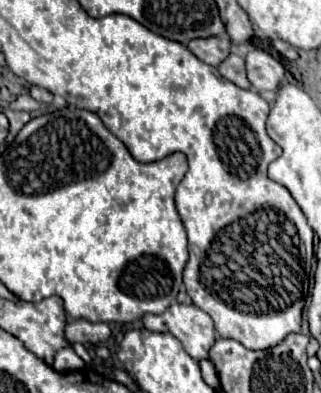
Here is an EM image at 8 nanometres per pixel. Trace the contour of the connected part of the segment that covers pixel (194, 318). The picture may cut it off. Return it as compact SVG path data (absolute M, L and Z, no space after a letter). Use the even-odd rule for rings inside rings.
M176 302L162 314L146 314L142 322L150 332L170 332L176 336L194 360L208 358L208 350L216 340L212 318L192 304Z

